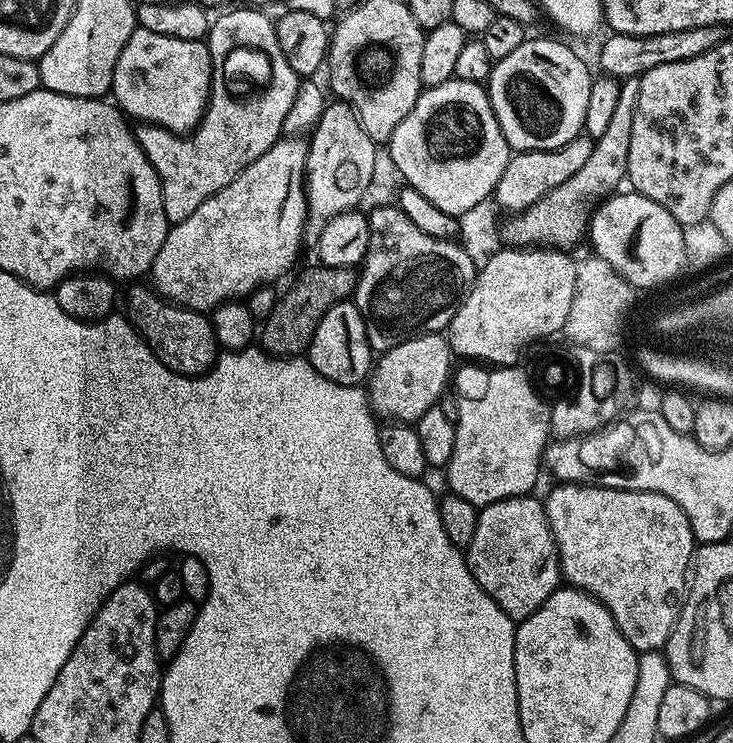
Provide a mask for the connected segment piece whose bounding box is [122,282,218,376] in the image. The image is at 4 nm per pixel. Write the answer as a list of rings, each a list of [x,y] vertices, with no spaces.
[[[140,282],[133,283],[129,288],[132,289],[122,296],[123,311],[128,323],[148,343],[153,354],[171,372],[177,372],[180,376],[203,376],[215,364],[218,355],[211,319],[205,313],[191,312],[161,298],[151,287],[143,288]]]

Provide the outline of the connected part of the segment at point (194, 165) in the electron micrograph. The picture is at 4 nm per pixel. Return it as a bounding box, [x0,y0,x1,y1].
[135,8,301,225]

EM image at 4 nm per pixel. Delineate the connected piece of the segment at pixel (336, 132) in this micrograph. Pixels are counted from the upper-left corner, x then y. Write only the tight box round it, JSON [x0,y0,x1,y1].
[304,100,377,226]

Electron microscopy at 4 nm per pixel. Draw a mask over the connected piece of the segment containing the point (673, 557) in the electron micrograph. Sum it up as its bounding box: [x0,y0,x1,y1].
[544,482,694,653]

